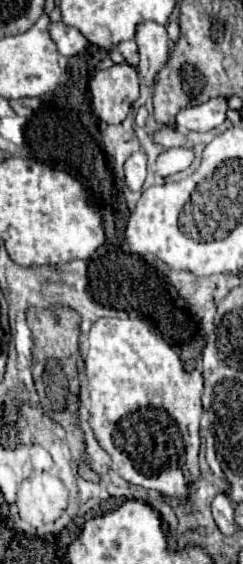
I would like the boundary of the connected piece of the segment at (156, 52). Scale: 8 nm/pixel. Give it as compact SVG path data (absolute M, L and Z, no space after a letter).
M146 21L138 25L136 33L136 43L140 49L140 63L138 63L138 73L144 81L144 85L152 87L156 83L156 75L162 67L168 63L170 55L170 45L168 45L168 33L164 25Z

